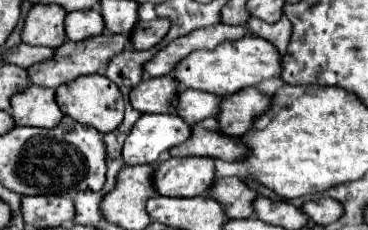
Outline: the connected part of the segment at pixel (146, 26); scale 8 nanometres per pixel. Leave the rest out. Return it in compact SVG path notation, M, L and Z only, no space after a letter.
M154 19L154 21L138 21L134 31L130 33L130 41L134 49L152 49L156 47L168 33L170 19Z

